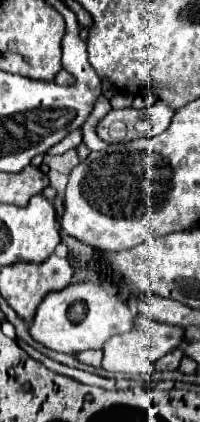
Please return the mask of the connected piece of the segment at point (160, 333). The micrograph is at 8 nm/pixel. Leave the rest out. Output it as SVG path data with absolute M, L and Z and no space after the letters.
M138 314L136 322L134 322L134 330L120 334L120 336L112 336L112 340L108 340L104 344L102 368L108 372L124 372L130 376L148 376L154 372L154 364L162 356L180 348L182 338L184 338L184 328L172 326L172 324L162 324L148 314Z

